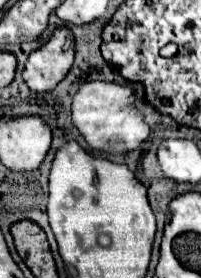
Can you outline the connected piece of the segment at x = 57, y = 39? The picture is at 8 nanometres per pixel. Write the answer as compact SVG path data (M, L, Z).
M69 27L55 29L49 41L31 51L25 63L23 79L29 85L29 89L37 93L53 91L73 65L73 53L75 53L73 49L75 49L75 37L71 29Z

